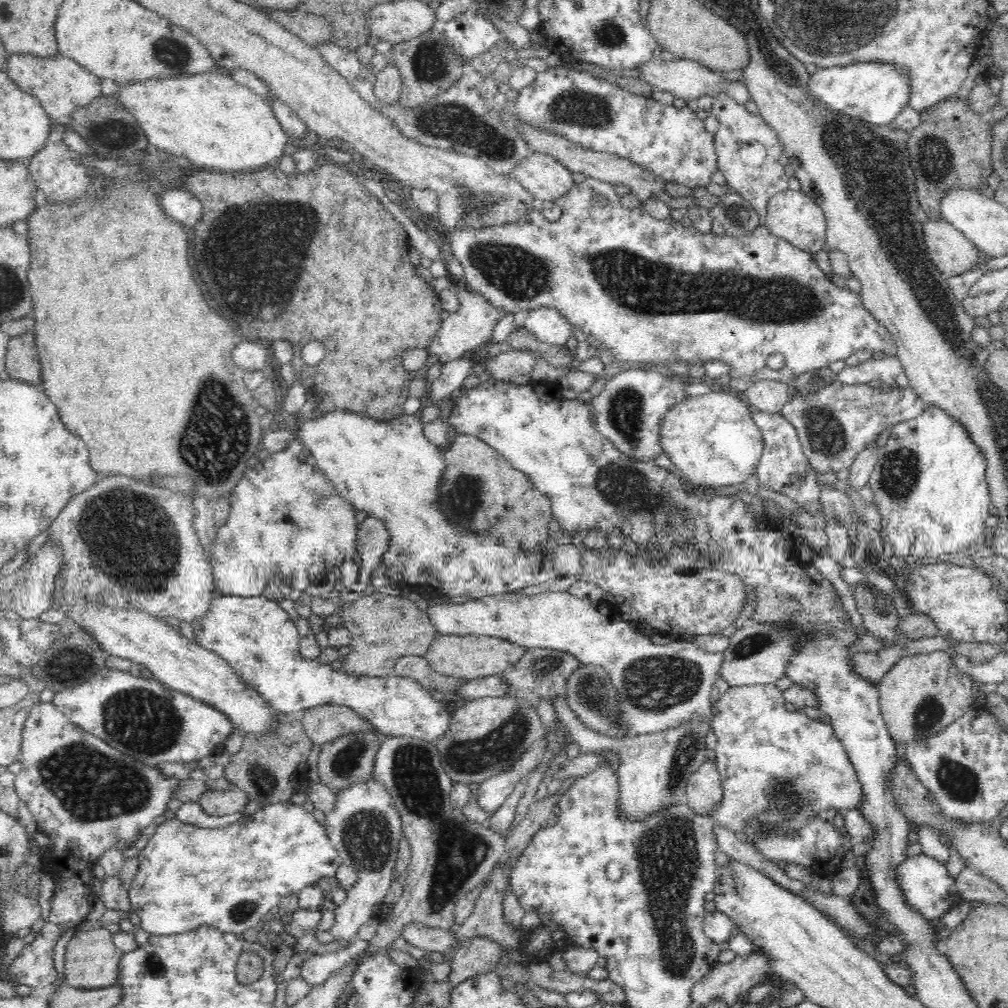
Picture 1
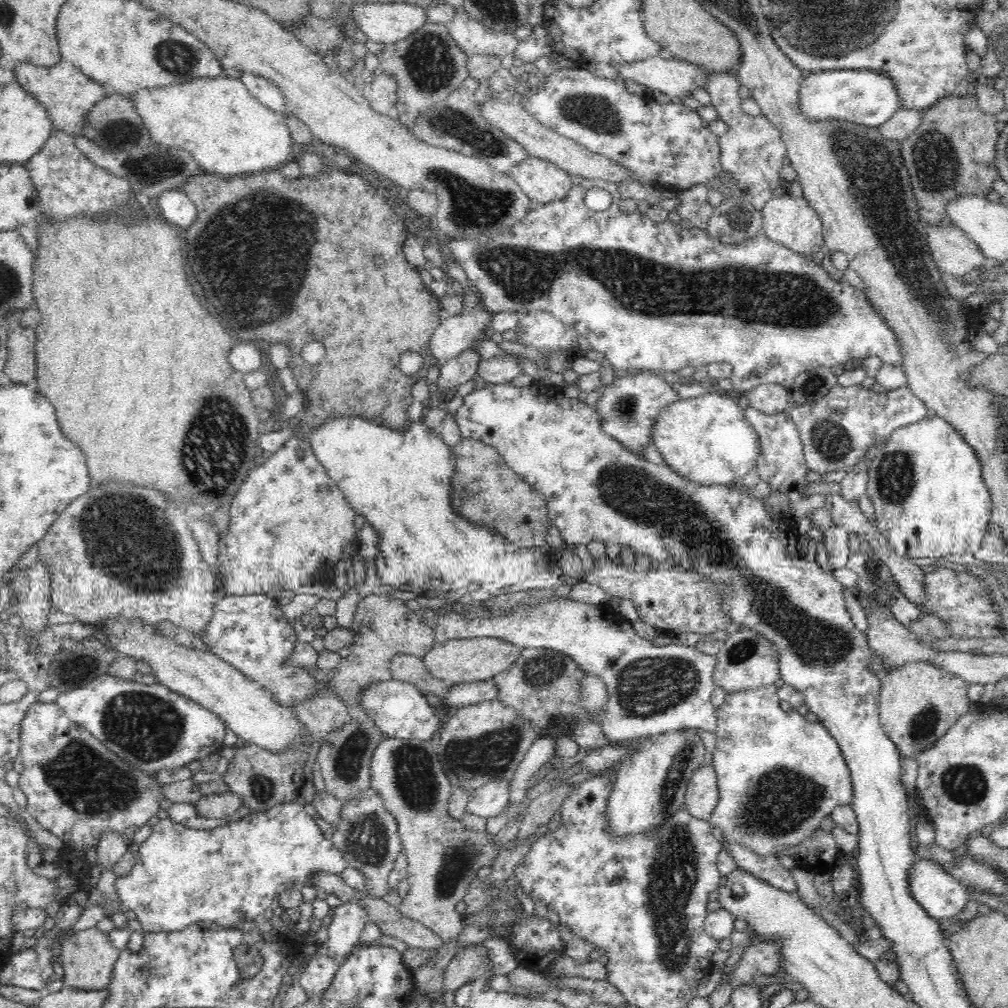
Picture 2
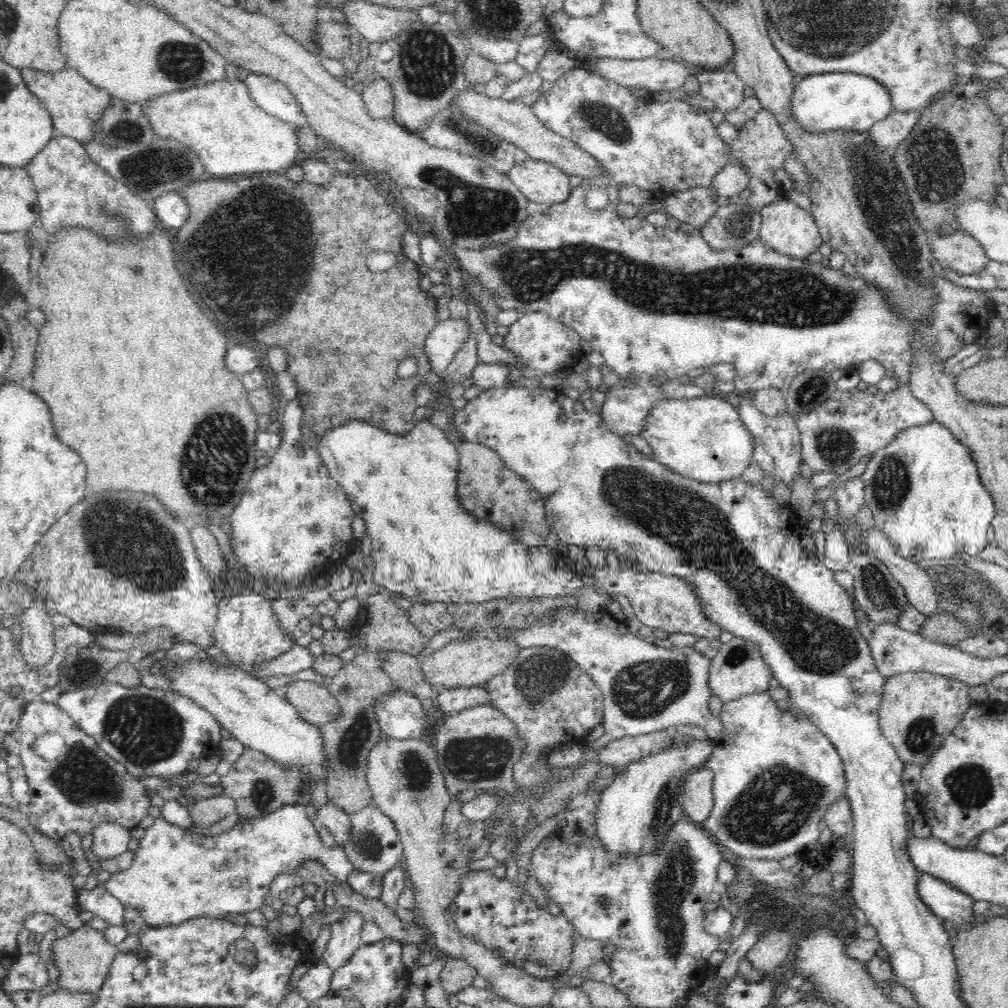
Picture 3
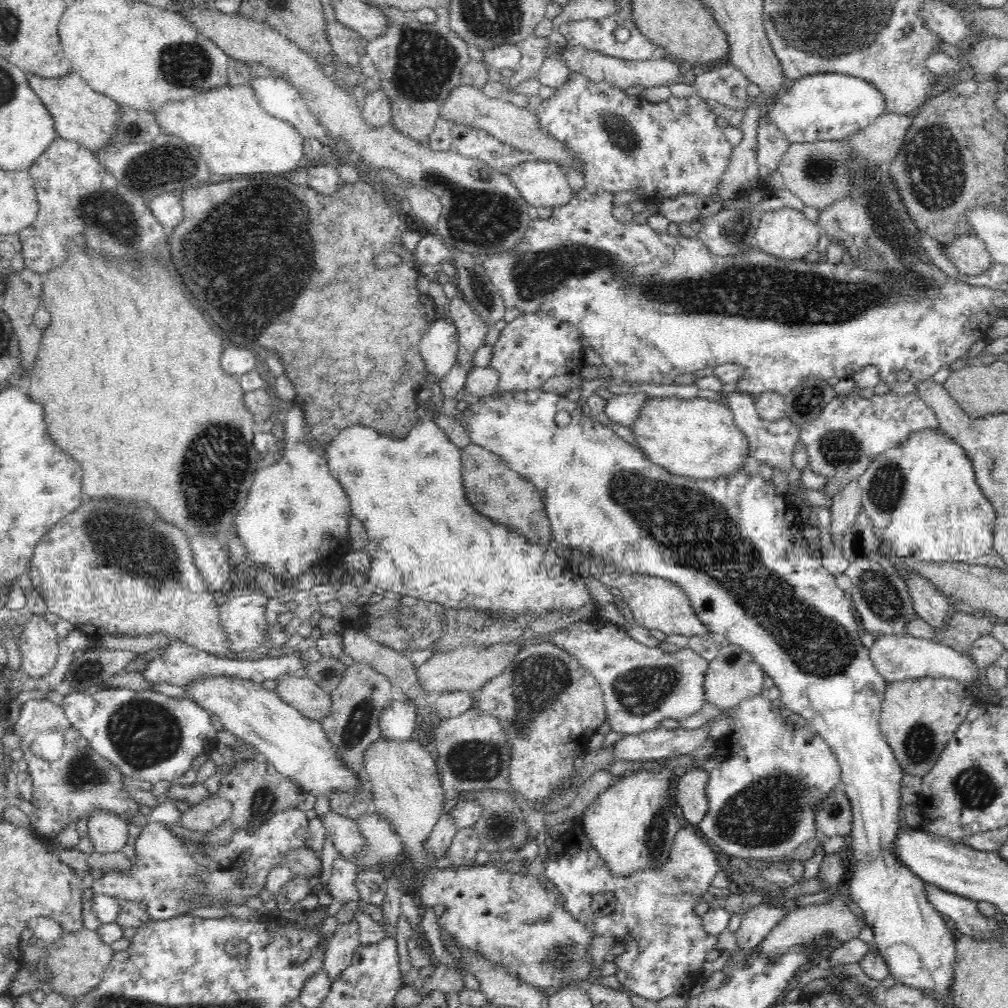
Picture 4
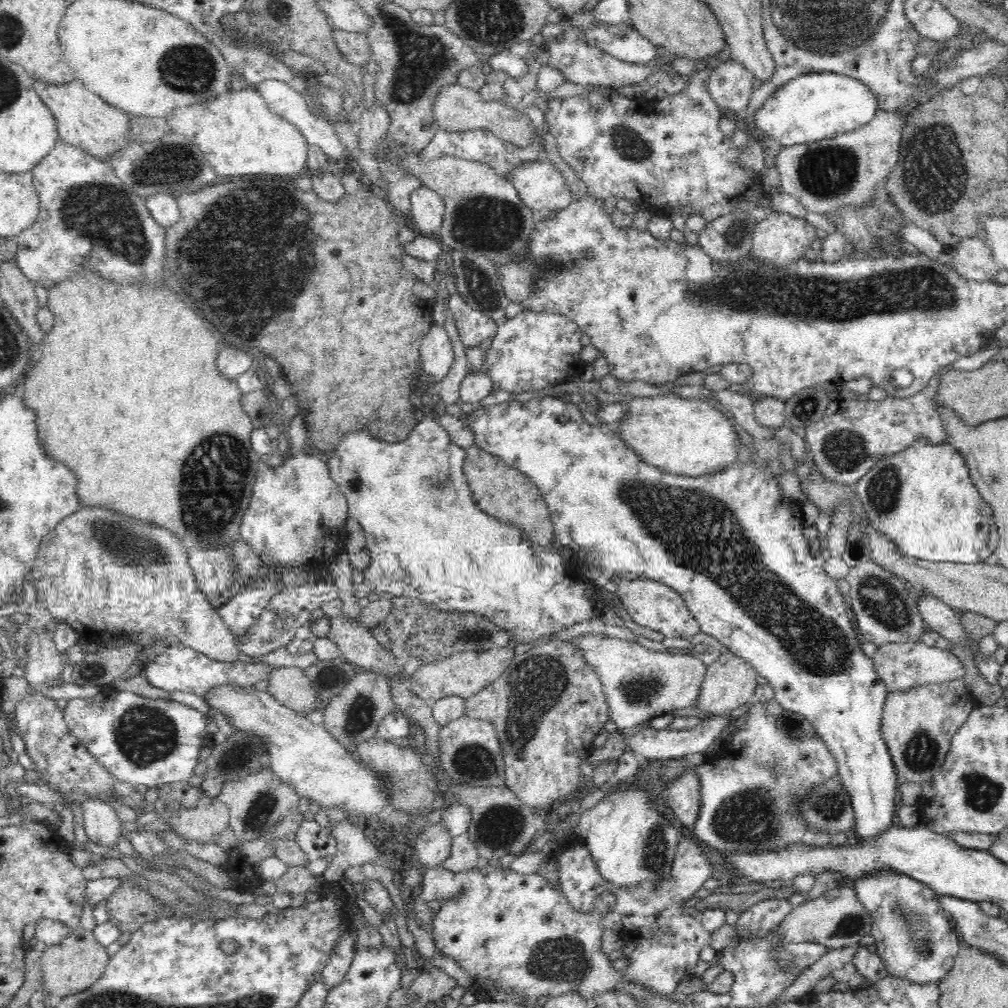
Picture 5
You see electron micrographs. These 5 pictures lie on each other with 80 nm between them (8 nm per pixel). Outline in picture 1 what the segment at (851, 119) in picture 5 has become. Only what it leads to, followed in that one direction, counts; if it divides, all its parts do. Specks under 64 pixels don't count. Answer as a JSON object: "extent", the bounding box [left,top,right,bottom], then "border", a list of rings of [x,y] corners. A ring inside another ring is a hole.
{"extent":[808,61,912,125],"border":[[[860,61],[840,66],[817,67],[808,84],[812,97],[830,109],[877,125],[889,125],[912,96],[912,77],[906,65],[884,61]]]}

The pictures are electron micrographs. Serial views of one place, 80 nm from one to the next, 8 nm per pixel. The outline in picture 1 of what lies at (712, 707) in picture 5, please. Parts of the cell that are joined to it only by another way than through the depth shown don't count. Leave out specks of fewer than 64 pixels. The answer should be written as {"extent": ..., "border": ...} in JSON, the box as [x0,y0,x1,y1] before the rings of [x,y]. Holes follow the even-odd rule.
{"extent":[720,622,810,686],"border":[[[749,622],[744,627],[736,630],[731,635],[729,648],[723,652],[725,655],[724,663],[721,667],[720,677],[732,686],[746,686],[756,684],[774,684],[778,679],[786,676],[788,666],[791,661],[800,653],[801,647],[809,642],[810,635],[798,627],[792,626],[791,622],[782,622],[780,626],[775,623],[766,622]]]}

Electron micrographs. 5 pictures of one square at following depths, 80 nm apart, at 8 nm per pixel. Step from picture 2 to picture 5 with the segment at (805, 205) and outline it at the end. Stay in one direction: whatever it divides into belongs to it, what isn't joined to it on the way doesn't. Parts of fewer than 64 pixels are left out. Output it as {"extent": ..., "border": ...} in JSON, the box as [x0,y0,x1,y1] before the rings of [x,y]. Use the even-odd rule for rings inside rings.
{"extent":[750,211,816,267],"border":[[[773,211],[767,215],[756,226],[750,254],[756,255],[762,261],[770,261],[779,267],[787,267],[799,258],[804,257],[804,252],[810,250],[812,244],[816,242],[816,228],[804,218],[796,218],[796,216],[788,214],[788,212]]]}

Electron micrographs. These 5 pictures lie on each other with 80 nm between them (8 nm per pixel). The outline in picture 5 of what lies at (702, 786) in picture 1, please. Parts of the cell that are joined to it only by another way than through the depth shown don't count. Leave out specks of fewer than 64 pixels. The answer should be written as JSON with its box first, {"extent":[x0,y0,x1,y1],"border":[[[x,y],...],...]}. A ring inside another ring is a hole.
{"extent":[658,770,702,831],"border":[[[688,770],[684,776],[671,782],[659,792],[658,797],[668,804],[676,818],[692,831],[702,810],[701,775]]]}

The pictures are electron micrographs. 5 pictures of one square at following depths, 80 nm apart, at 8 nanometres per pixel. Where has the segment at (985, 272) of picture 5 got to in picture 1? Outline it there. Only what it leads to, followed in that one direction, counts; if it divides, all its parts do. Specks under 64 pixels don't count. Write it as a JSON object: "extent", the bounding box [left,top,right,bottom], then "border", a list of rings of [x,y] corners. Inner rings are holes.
{"extent":[923,218,977,279],"border":[[[927,218],[924,220],[923,232],[931,263],[945,279],[964,274],[977,261],[977,246],[943,219]]]}

